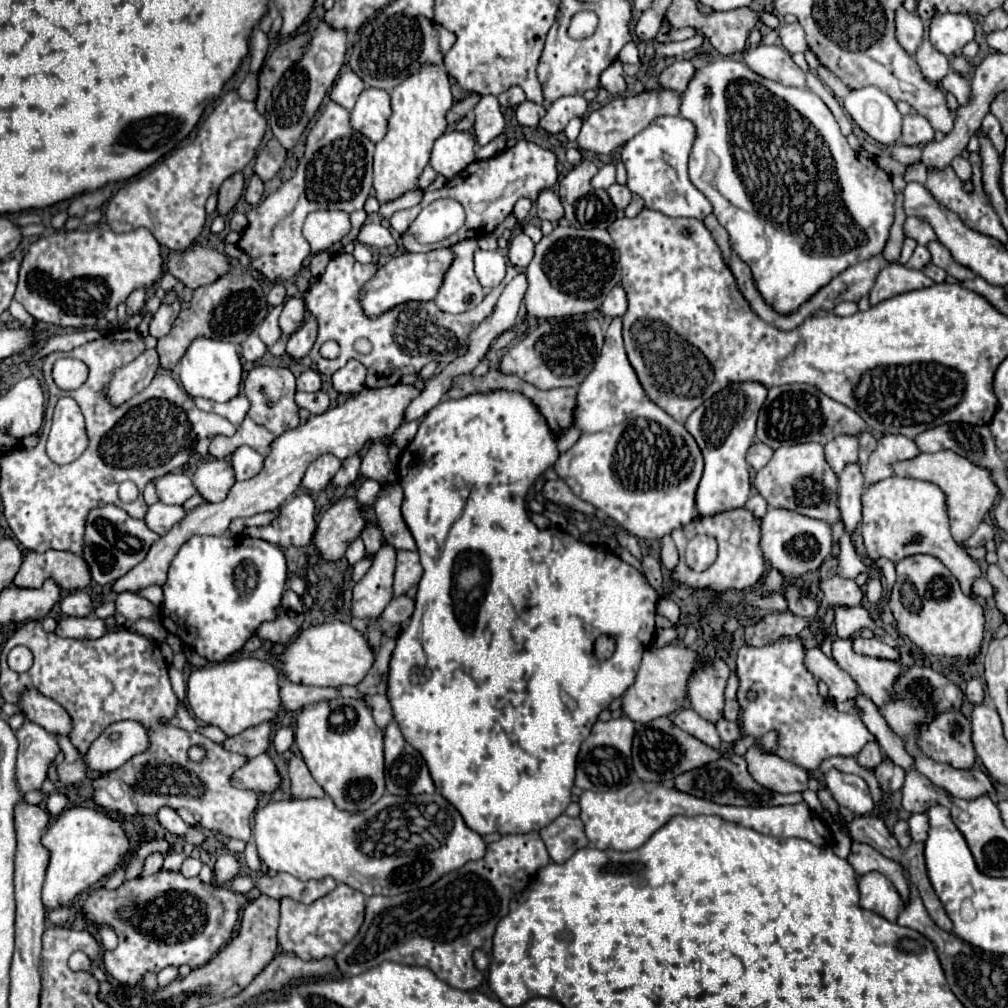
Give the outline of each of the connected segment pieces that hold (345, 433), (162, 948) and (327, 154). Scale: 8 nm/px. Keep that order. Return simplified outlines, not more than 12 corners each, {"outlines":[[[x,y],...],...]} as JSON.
{"outlines":[[[364,388],[270,444],[256,476],[202,502],[114,582],[166,582],[196,534],[274,512],[322,454],[346,460],[398,430],[420,390]],[[158,870],[80,906],[108,976],[200,968],[230,928],[200,878]],[[328,102],[294,176],[236,246],[272,282],[312,252],[304,218],[362,210],[374,144]]]}

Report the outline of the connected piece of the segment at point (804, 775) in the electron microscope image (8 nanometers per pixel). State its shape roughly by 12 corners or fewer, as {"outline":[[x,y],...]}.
{"outline":[[746,752],[750,774],[772,792],[808,788],[808,772],[762,754]]}

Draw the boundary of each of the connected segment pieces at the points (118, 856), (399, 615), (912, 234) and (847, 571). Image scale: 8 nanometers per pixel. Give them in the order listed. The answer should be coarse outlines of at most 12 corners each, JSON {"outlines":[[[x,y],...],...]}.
{"outlines":[[[80,806],[42,836],[48,910],[110,876],[136,840]],[[408,596],[390,600],[382,620],[402,624],[414,612]],[[906,218],[904,234],[918,244],[934,240],[934,230],[918,220]],[[848,530],[840,538],[840,576],[856,578],[868,566],[854,552]]]}

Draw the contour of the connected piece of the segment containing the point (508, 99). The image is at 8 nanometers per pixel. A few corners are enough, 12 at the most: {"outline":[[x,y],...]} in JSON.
{"outline":[[510,86],[498,96],[502,108],[518,106],[526,100],[520,86]]}

